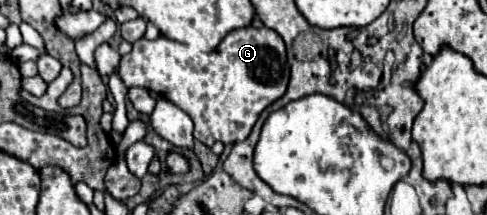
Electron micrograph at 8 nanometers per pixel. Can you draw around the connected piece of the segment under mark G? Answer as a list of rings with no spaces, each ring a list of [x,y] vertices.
[[[248,26],[248,28],[232,30],[220,42],[220,46],[208,54],[192,52],[192,48],[188,48],[186,44],[170,40],[166,36],[160,36],[154,42],[140,38],[138,42],[134,42],[132,52],[122,56],[118,74],[128,88],[140,86],[140,88],[152,90],[164,96],[166,100],[170,100],[172,104],[176,104],[178,108],[182,108],[194,122],[194,138],[206,146],[212,146],[214,142],[236,144],[250,136],[262,110],[268,108],[274,100],[278,100],[286,92],[288,78],[290,78],[290,66],[286,62],[284,42],[274,30]]]

